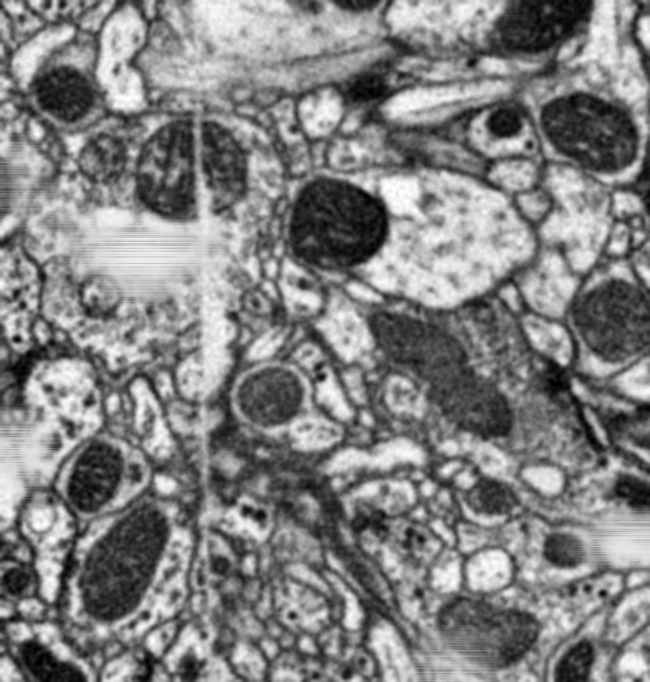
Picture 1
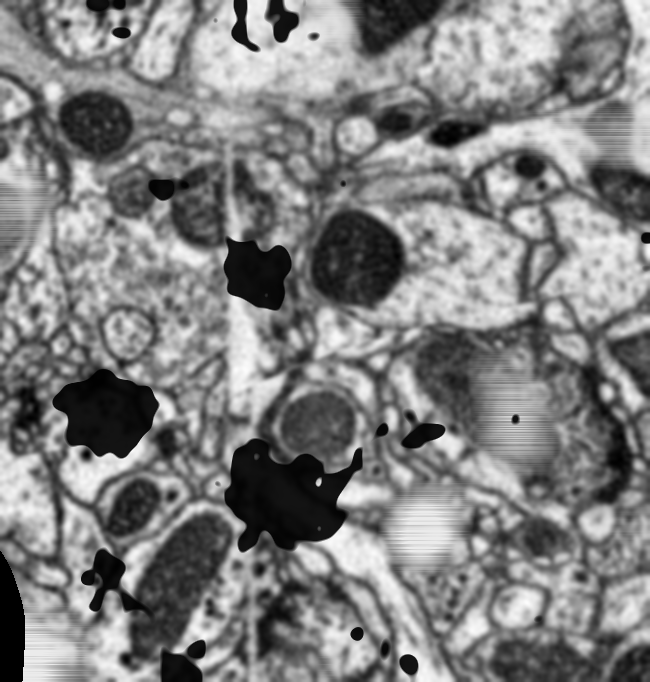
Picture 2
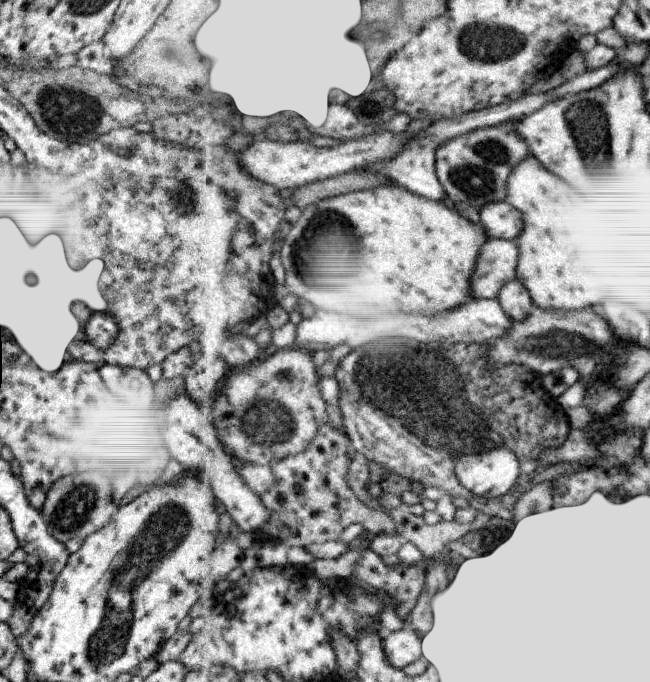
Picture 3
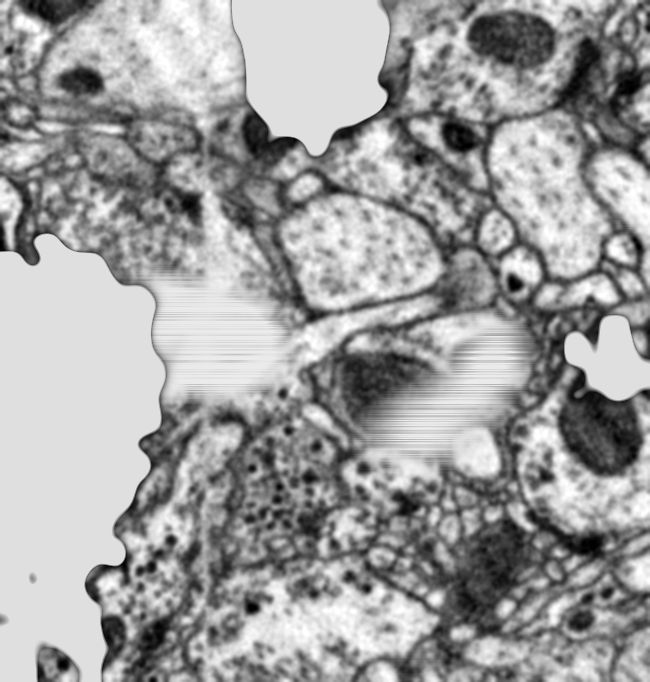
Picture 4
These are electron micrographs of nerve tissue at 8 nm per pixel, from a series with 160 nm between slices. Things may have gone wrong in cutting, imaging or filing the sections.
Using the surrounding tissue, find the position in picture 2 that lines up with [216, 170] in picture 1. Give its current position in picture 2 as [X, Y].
[247, 205]

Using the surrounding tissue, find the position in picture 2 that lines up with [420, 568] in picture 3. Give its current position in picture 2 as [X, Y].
[466, 572]

